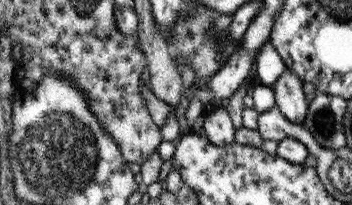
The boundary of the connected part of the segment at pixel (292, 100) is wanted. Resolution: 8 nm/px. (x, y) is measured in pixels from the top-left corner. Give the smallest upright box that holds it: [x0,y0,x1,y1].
[273,71,308,125]

